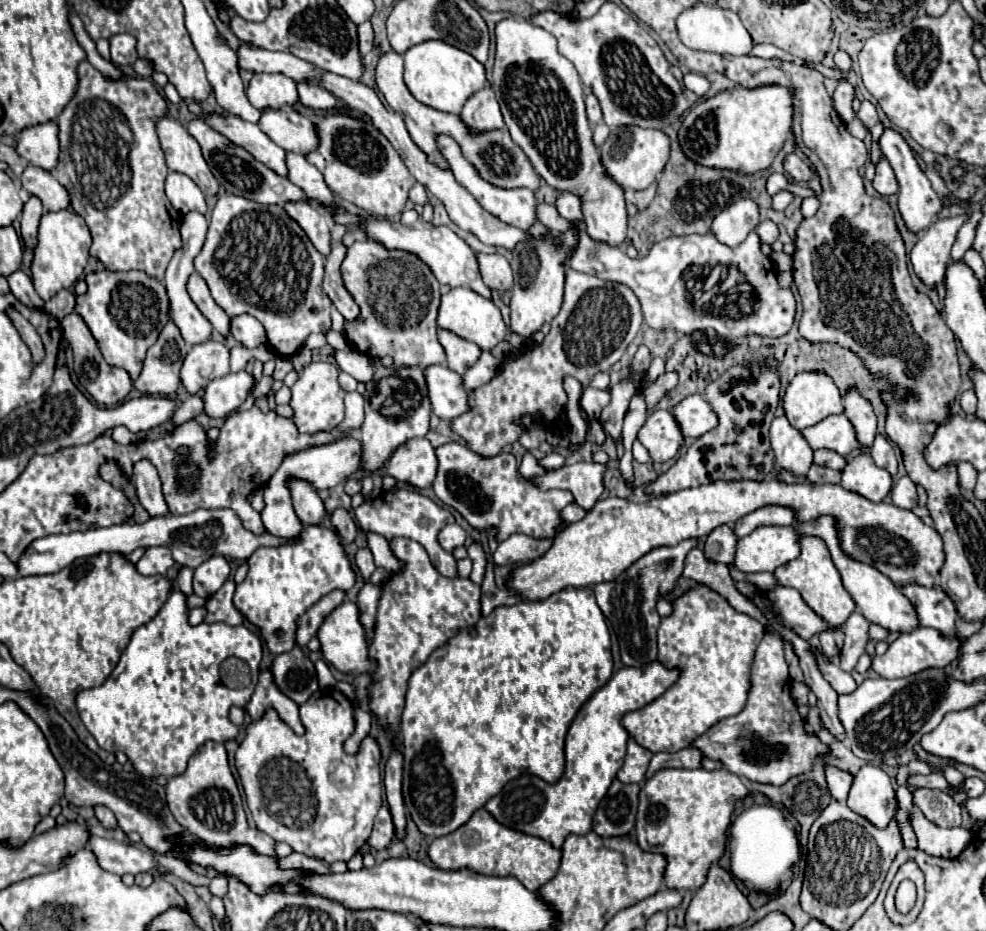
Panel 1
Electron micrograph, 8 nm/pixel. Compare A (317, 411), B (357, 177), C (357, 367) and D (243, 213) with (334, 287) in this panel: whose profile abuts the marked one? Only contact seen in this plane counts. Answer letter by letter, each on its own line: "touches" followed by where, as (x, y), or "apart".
A: apart
B: apart
C: apart
D: touches (321, 284)

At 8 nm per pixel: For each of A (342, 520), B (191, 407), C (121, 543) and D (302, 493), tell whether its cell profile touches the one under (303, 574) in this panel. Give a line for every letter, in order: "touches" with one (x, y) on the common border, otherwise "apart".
A: touches (339, 540)
B: apart
C: touches (269, 547)
D: touches (311, 525)

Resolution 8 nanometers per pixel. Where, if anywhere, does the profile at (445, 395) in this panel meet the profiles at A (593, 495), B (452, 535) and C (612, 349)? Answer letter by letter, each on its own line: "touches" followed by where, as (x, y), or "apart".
A: apart
B: apart
C: touches (465, 411)

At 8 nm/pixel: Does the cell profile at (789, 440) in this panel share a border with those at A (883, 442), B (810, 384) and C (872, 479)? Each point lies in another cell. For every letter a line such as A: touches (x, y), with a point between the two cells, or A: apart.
A: apart
B: touches (790, 423)
C: apart

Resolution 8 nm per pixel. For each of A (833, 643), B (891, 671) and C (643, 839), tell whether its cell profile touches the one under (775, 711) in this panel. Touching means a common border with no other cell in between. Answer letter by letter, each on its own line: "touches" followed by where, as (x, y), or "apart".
A: apart
B: apart
C: touches (735, 774)

